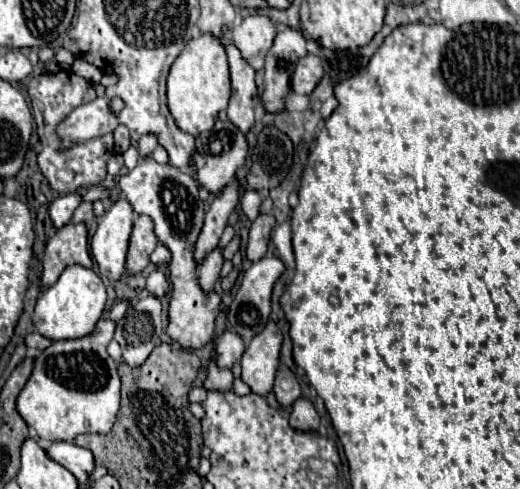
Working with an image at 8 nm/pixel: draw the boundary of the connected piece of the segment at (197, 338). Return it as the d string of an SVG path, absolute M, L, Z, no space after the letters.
M142 156L134 170L130 170L126 176L120 176L118 184L126 200L132 204L134 212L146 214L154 220L158 240L172 254L168 272L172 294L168 306L166 334L182 348L204 348L212 340L220 296L214 290L204 292L198 284L198 262L194 260L194 244L204 224L204 202L198 196L198 182L190 174L184 174L170 164L158 164L152 156Z

